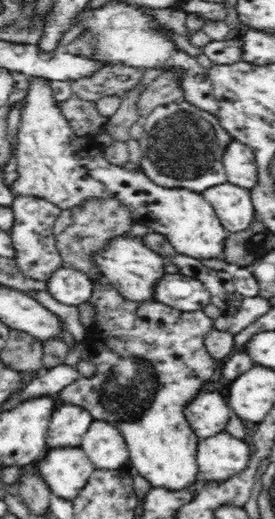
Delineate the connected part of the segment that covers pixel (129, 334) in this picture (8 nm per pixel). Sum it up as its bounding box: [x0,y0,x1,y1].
[59,280,222,490]

